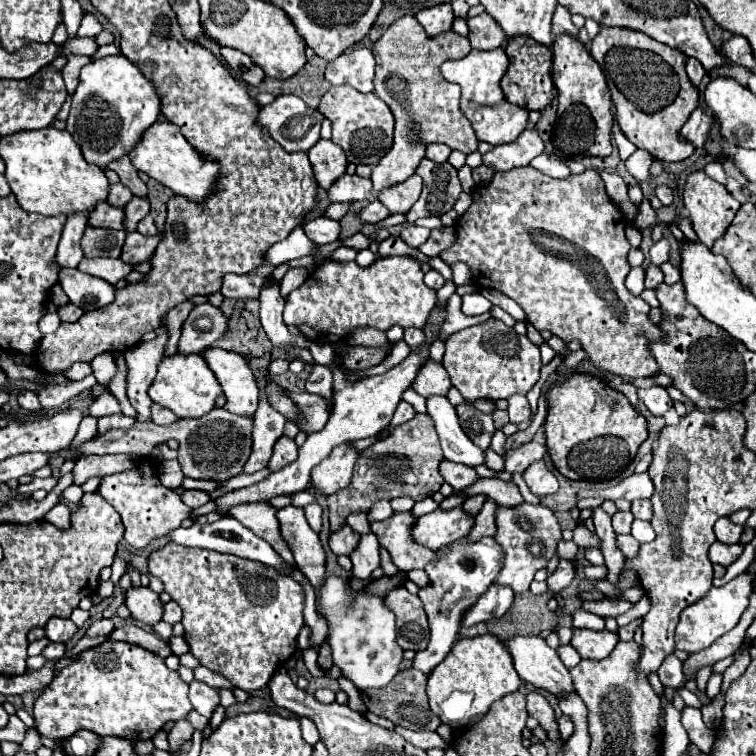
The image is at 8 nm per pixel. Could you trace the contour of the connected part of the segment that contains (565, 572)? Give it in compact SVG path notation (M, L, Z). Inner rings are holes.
M560 561L558 569L556 569L554 573L550 573L550 575L548 575L548 579L546 579L548 589L550 589L554 595L558 595L564 587L568 587L568 585L570 585L572 577L574 577L572 563L570 563L570 561Z

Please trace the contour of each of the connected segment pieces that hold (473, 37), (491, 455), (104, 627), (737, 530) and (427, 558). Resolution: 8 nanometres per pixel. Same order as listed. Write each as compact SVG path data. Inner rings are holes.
M480 13L476 17L468 19L468 39L472 49L496 49L502 45L502 41L506 39L504 31L494 23L494 19L490 19L488 13Z
M488 447L488 449L484 449L484 465L492 471L502 471L504 469L504 459L492 447Z
M102 619L102 621L94 621L94 623L88 627L86 635L88 635L88 637L100 637L100 635L108 635L112 629L114 629L112 619Z
M720 517L720 519L716 521L716 525L714 525L716 539L718 539L720 543L728 543L728 545L730 545L730 543L738 543L742 531L744 531L744 527L732 523L728 517Z
M394 513L386 521L372 523L372 533L378 537L382 547L388 547L394 565L400 571L412 571L412 569L424 569L432 559L436 559L436 553L418 547L412 541L410 529L414 525L414 517L408 513Z

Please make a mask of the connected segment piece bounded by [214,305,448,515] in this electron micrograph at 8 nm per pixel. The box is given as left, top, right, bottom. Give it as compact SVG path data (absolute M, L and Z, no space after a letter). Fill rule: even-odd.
M440 305L440 307L434 307L430 317L428 317L428 323L424 325L424 333L426 333L426 341L424 345L420 345L418 349L410 351L410 355L398 363L396 367L392 367L390 371L382 373L382 375L376 375L376 377L366 377L358 383L348 383L346 381L346 375L344 371L336 369L334 371L334 409L332 409L332 415L328 419L328 423L324 425L322 431L318 433L310 433L306 443L298 449L298 459L286 467L282 467L280 471L272 473L268 479L260 481L260 483L254 483L250 487L242 487L242 489L234 489L234 491L228 491L220 497L214 499L216 503L216 513L222 513L222 515L228 515L228 511L236 505L242 505L242 503L254 503L254 501L270 501L272 497L276 495L286 495L286 493L294 493L294 491L304 491L308 481L310 481L310 471L312 467L316 467L322 459L326 459L326 455L332 451L332 447L340 445L340 443L348 443L348 441L356 441L356 439L364 439L364 437L374 437L380 429L384 429L386 425L390 425L392 421L392 415L396 411L396 405L400 403L400 397L404 393L404 389L408 389L420 369L420 365L424 363L422 359L430 359L430 345L432 341L440 335L440 327L444 325L446 321L446 305Z

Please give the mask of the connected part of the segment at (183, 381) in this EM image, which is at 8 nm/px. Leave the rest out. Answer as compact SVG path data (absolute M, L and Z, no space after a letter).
M170 355L164 357L158 365L158 375L148 391L150 399L178 417L202 417L214 409L214 401L218 395L222 395L222 387L210 367L204 363L202 355Z

